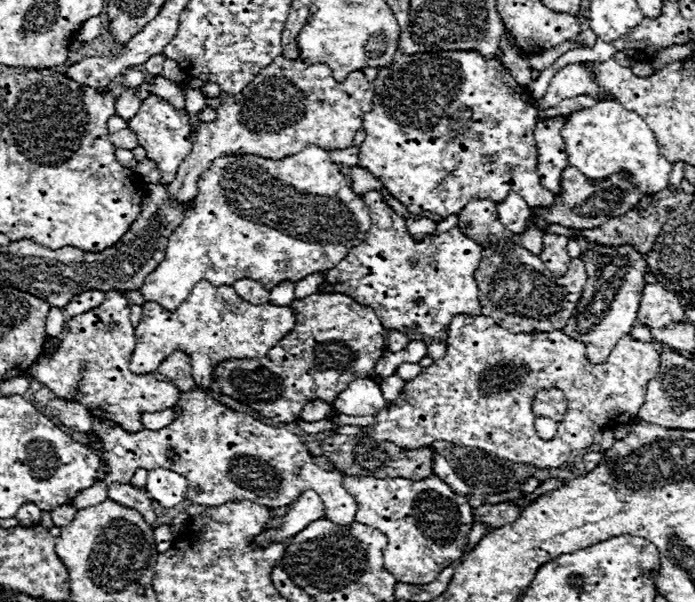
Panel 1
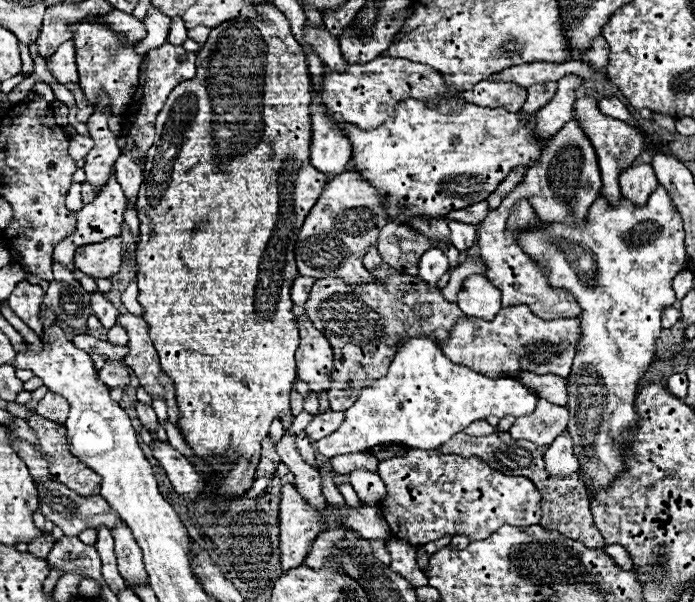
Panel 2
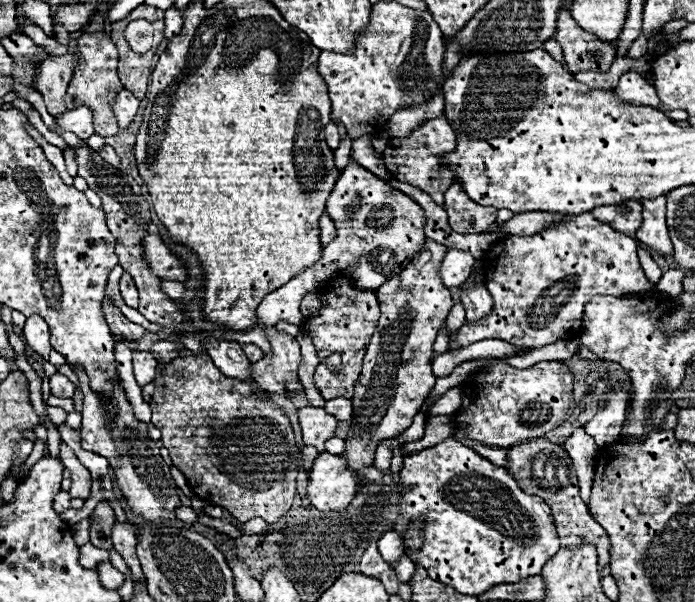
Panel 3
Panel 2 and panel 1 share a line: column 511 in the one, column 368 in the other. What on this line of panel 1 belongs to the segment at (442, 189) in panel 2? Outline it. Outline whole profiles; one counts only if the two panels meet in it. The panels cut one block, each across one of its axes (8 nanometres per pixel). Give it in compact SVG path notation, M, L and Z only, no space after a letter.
M450 50L450 52L424 52L424 54L414 54L414 56L404 56L404 54L396 54L392 66L382 68L376 76L376 80L372 82L374 86L374 108L366 114L362 114L362 128L366 132L366 140L360 146L360 166L366 168L374 178L378 178L384 188L400 202L404 202L404 206L408 206L408 210L412 214L420 214L424 210L430 210L434 214L440 216L450 216L450 214L458 214L468 202L476 200L476 198L490 198L494 202L500 202L508 196L508 190L514 190L516 194L520 194L528 206L550 206L554 202L554 194L542 186L538 174L536 174L536 166L538 166L538 150L536 150L536 142L534 142L534 126L536 126L536 106L534 100L530 98L530 92L526 86L520 86L508 68L502 66L500 60L496 58L484 58L480 52L474 50Z

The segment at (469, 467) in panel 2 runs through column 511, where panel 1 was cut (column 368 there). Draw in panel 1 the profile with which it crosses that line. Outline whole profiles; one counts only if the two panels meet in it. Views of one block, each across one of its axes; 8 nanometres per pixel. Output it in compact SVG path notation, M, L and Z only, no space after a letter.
M342 474L342 480L358 506L354 520L376 526L388 536L388 560L384 560L384 566L392 570L398 582L430 584L446 566L464 554L474 522L472 508L466 496L456 494L436 474L424 480Z

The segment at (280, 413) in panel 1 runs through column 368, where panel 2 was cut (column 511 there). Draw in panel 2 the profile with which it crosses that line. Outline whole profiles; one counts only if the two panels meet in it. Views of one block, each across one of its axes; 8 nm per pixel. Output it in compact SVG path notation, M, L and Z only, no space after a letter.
M512 306L502 308L492 322L472 318L460 320L448 338L448 344L442 348L446 358L454 364L468 366L480 374L488 374L490 378L498 378L500 374L516 376L518 370L528 370L536 374L556 374L568 378L576 344L580 340L580 320L542 320L536 318L528 306Z

